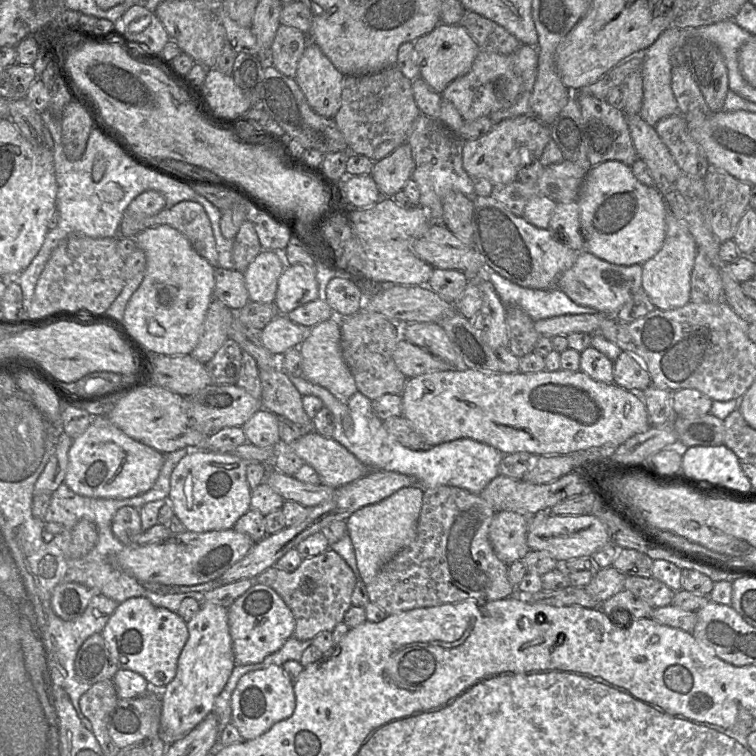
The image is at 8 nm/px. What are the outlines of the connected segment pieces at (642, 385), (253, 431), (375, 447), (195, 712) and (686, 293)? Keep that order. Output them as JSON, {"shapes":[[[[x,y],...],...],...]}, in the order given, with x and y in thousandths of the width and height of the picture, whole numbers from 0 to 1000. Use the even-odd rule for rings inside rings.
{"shapes":[[[[823,464],[811,479],[811,507],[832,519],[848,520],[861,509],[861,500],[840,470]]],[[[349,540],[336,546],[321,561],[320,567],[327,585],[341,591],[361,591],[372,583],[368,550]]],[[[381,496],[399,524],[414,522],[427,530],[442,550],[443,567],[439,579],[464,598],[491,622],[511,622],[545,630],[560,647],[579,643],[599,643],[634,653],[660,628],[665,601],[653,591],[620,579],[603,581],[571,591],[563,597],[549,597],[530,589],[517,577],[492,542],[492,530],[478,519],[470,519],[456,530],[448,529],[431,513],[415,508],[402,499]]],[[[266,796],[263,808],[247,823],[249,845],[234,877],[234,888],[225,903],[213,913],[213,978],[226,984],[254,967],[276,944],[312,881],[307,845],[302,828],[302,804]]],[[[886,278],[880,294],[881,312],[876,328],[865,340],[849,349],[849,382],[866,407],[888,410],[913,398],[914,360],[923,329],[909,299]]]]}

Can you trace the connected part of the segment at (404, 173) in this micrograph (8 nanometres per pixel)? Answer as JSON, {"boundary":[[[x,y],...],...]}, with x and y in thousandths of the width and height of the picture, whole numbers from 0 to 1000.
{"boundary":[[[541,190],[525,194],[511,208],[496,213],[491,233],[497,241],[505,261],[520,261],[533,251],[537,241],[545,235],[548,212]]]}

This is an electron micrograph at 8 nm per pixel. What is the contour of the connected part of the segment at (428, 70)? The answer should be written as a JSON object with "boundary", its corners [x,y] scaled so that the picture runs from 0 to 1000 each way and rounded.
{"boundary":[[[583,29],[569,44],[548,54],[554,102],[582,124],[597,108],[620,95],[634,67],[635,63],[628,53],[608,32],[591,33]]]}

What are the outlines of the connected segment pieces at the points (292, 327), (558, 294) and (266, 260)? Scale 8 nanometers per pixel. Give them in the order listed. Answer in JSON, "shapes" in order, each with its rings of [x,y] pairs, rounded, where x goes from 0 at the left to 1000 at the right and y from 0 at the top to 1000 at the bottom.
{"shapes":[[[[369,415],[344,438],[343,446],[364,472],[370,472],[381,462],[396,459],[407,437]]],[[[648,354],[640,357],[640,364],[651,374],[668,405],[689,407],[706,426],[745,417],[790,414],[786,407],[758,399],[735,380],[717,384],[690,380]]],[[[347,331],[323,357],[331,398],[361,399],[365,393],[369,366],[377,353],[378,348],[372,333]]]]}

